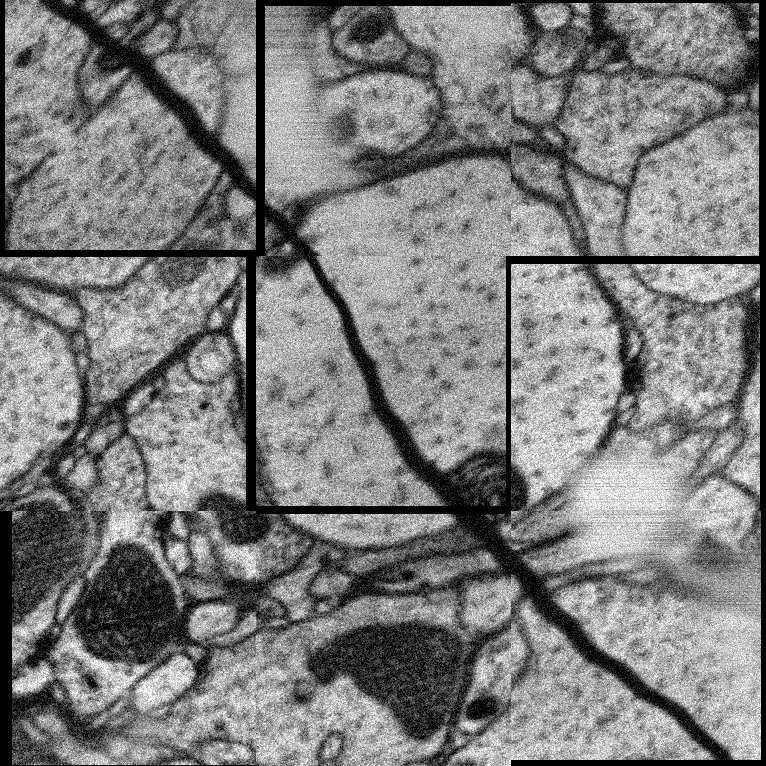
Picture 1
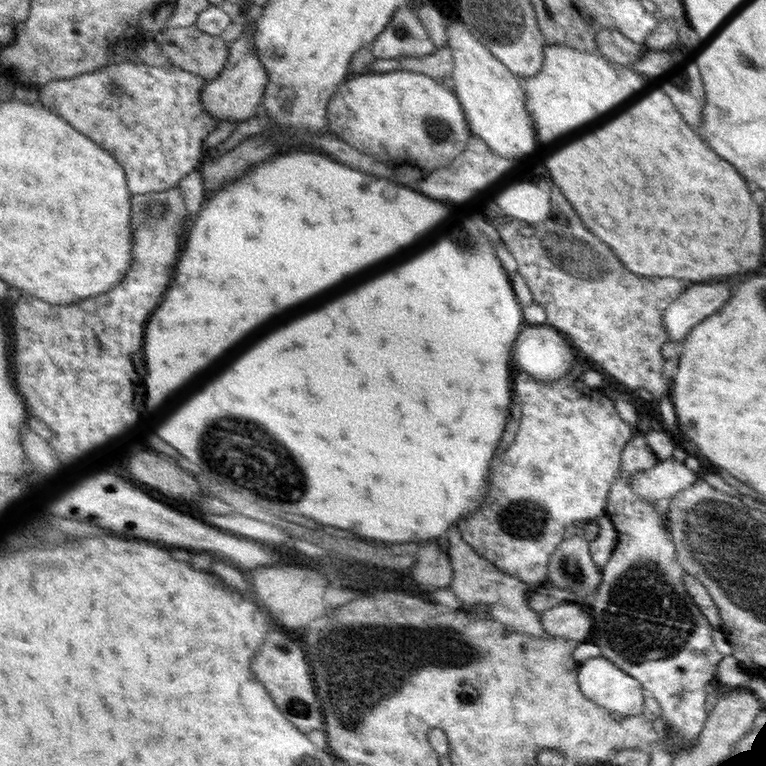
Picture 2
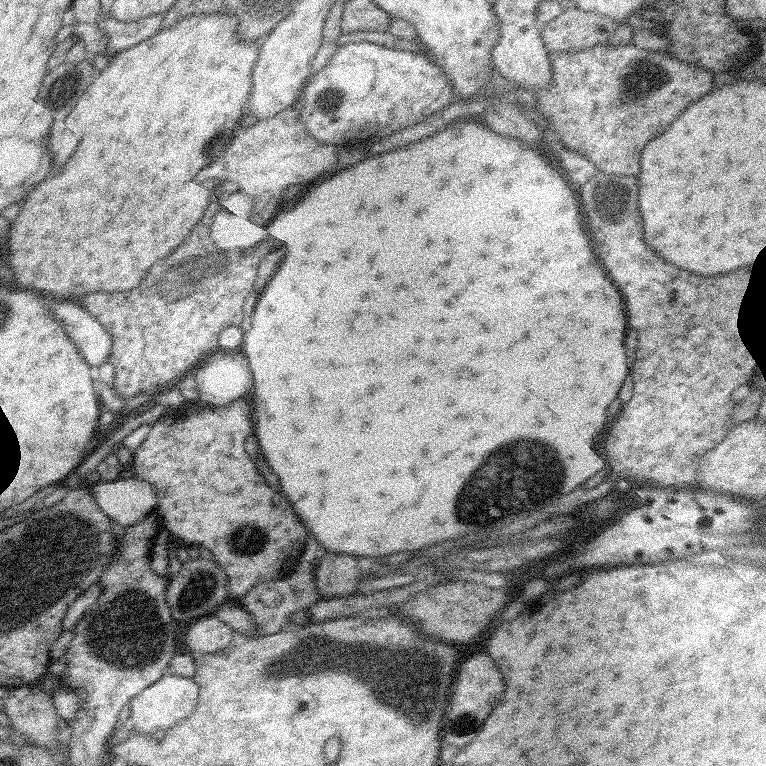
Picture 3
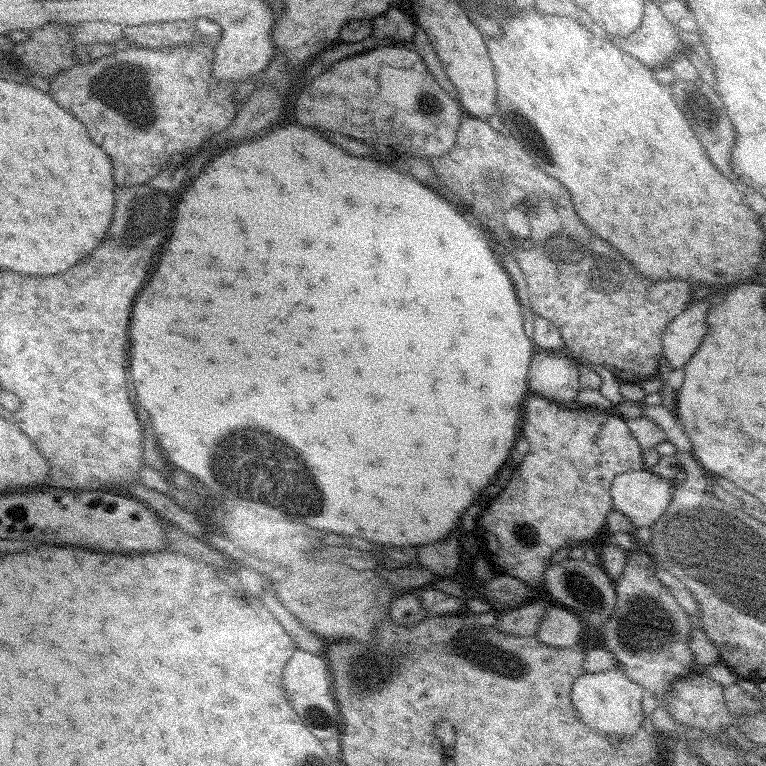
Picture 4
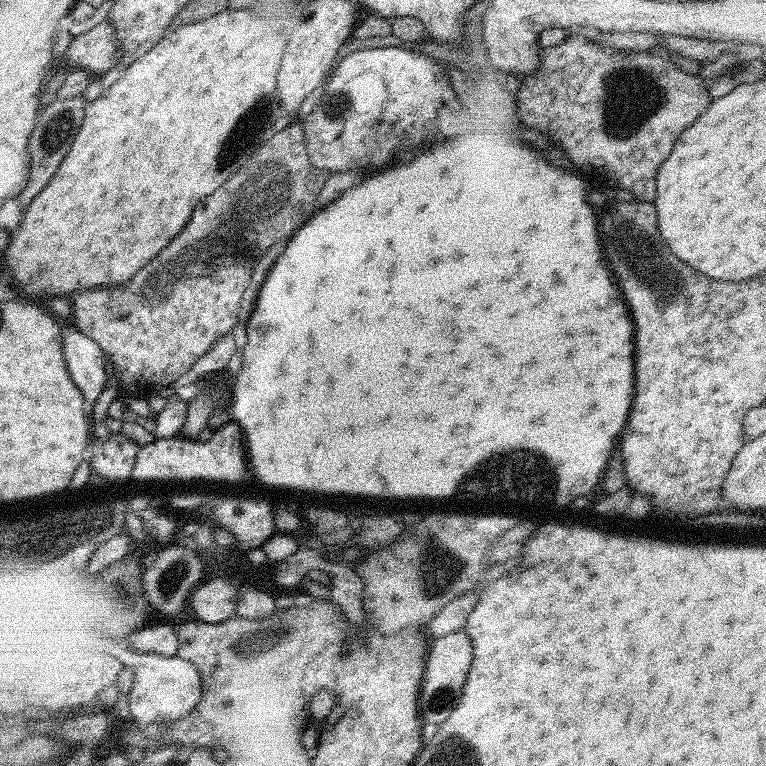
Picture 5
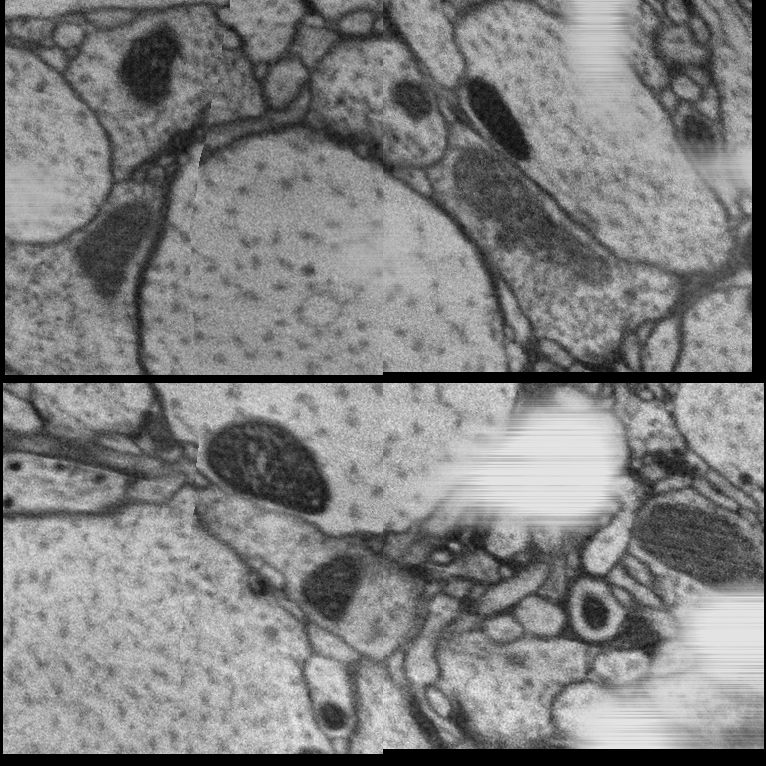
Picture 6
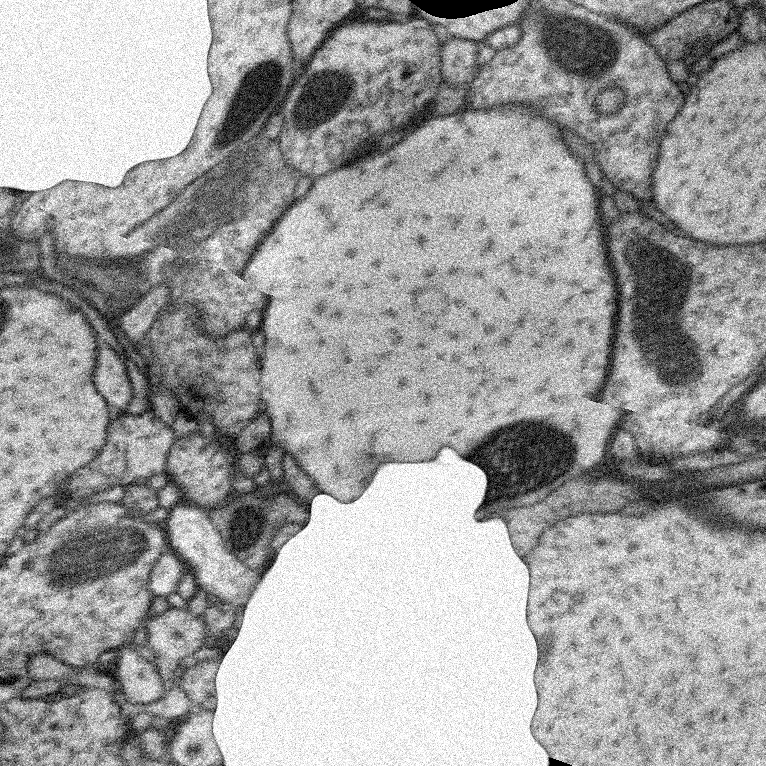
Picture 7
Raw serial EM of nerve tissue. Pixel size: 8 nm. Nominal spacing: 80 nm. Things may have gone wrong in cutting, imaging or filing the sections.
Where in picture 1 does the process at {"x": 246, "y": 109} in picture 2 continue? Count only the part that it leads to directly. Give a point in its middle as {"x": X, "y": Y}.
{"x": 537, "y": 101}

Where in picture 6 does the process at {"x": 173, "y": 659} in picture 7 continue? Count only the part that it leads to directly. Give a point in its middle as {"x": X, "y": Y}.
{"x": 593, "y": 615}

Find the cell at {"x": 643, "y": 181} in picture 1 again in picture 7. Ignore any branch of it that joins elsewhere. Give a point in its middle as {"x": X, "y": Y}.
{"x": 737, "y": 165}

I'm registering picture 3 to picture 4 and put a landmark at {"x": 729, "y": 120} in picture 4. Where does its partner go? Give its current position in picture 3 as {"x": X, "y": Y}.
{"x": 46, "y": 127}

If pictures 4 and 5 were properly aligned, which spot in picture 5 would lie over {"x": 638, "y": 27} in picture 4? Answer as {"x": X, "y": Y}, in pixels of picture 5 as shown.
{"x": 127, "y": 33}

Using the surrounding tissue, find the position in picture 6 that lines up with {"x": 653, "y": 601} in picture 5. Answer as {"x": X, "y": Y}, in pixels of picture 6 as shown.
{"x": 116, "y": 608}

